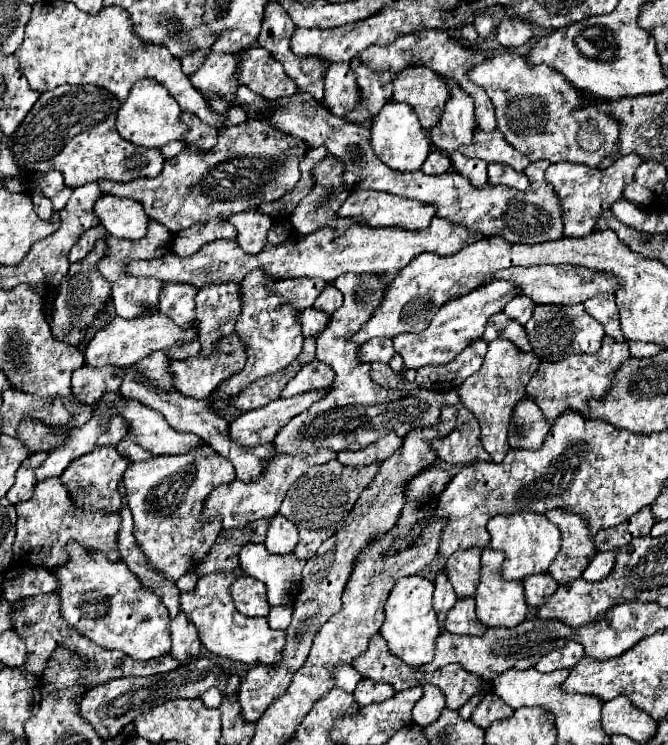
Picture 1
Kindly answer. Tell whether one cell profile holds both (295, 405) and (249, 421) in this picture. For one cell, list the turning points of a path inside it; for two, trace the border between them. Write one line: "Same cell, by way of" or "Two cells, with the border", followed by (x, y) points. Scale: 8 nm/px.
Same cell, by way of (294, 408)

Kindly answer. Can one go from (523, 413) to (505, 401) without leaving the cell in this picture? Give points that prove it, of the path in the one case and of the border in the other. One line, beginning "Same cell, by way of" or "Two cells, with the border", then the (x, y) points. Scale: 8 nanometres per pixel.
Two cells, with the border (511, 449), (507, 437), (510, 420), (516, 404), (521, 399), (527, 397)

